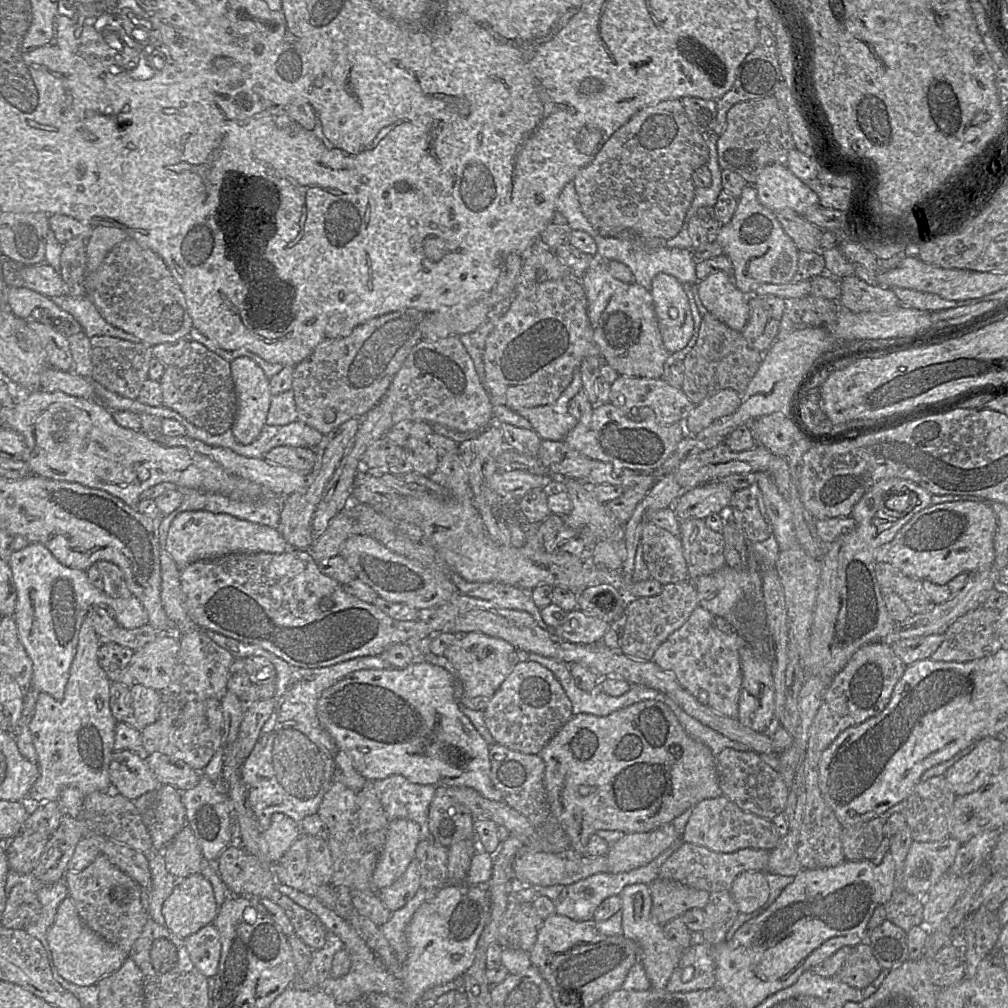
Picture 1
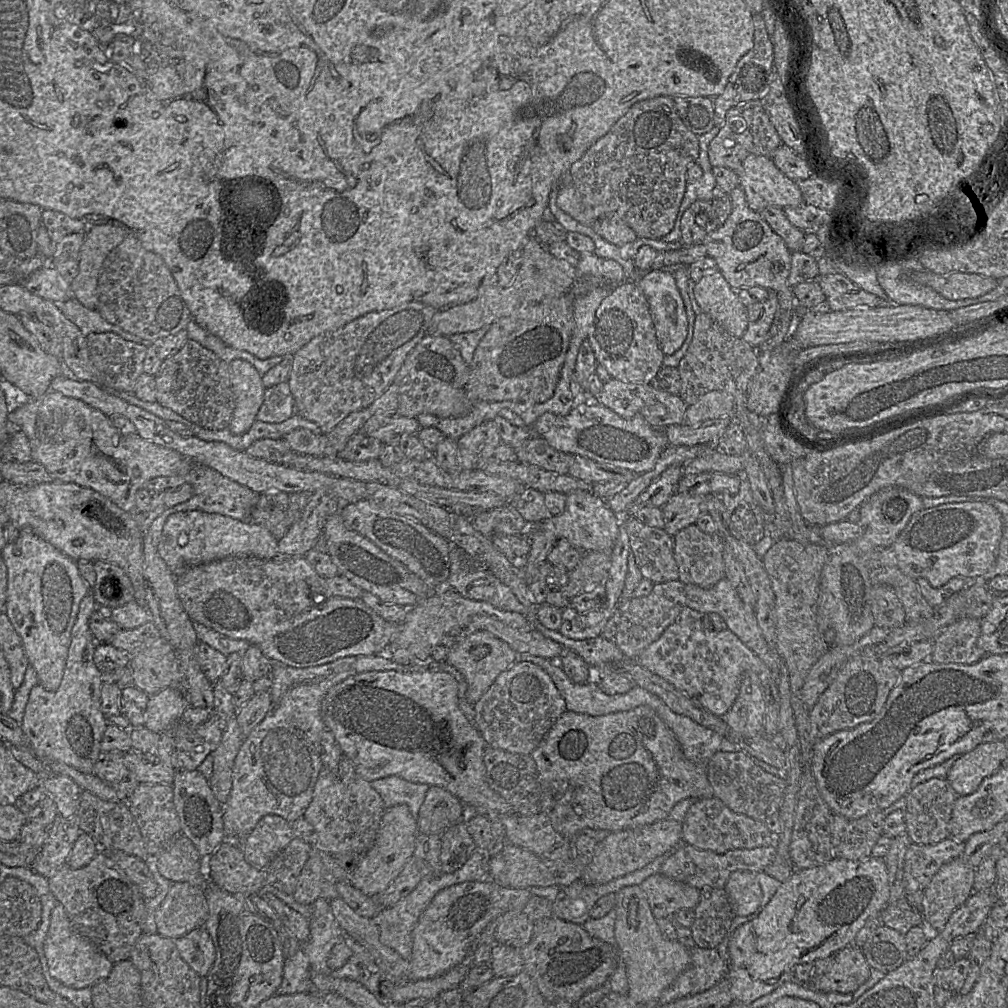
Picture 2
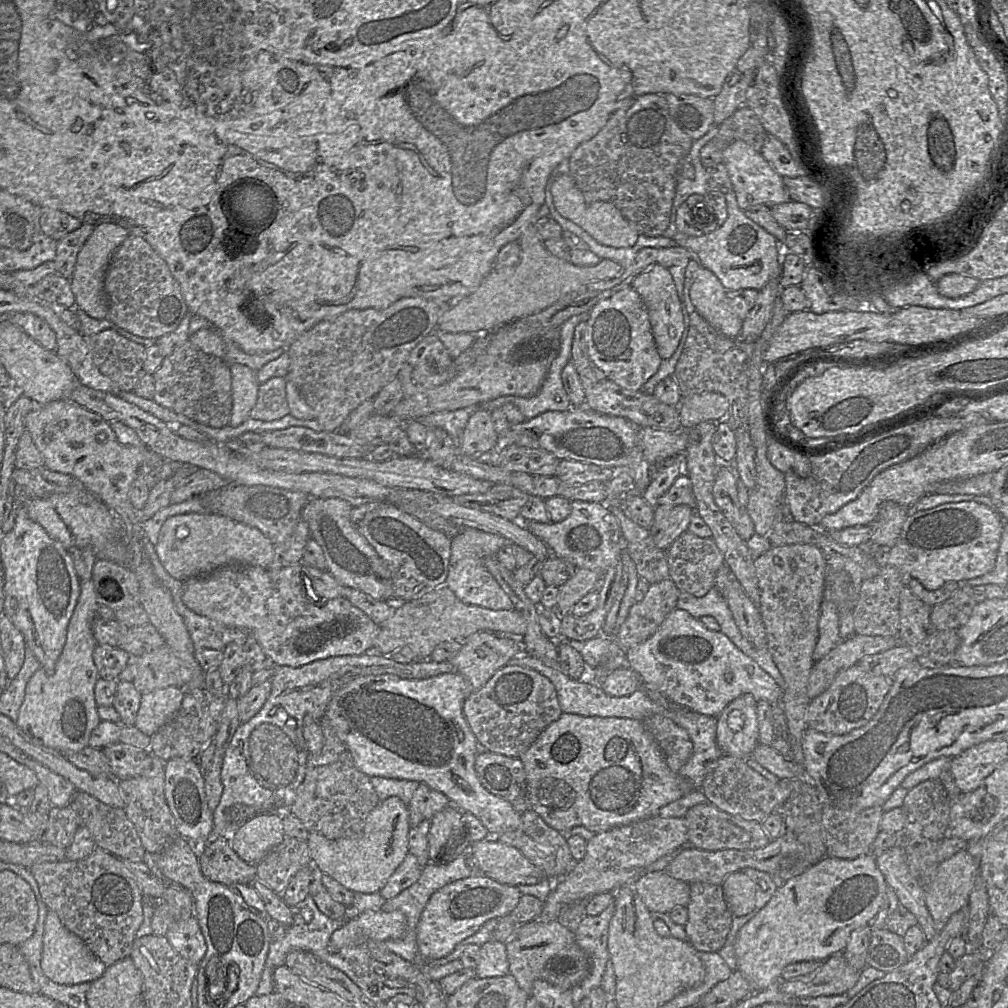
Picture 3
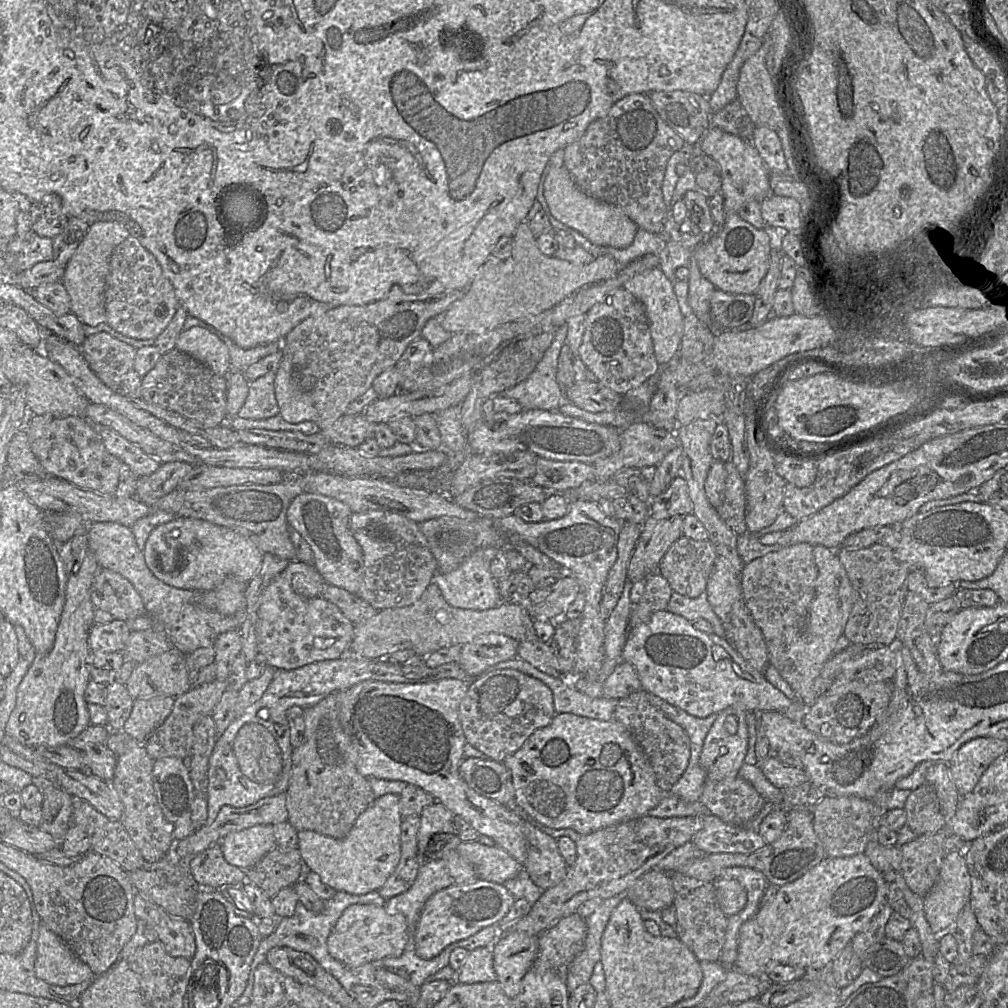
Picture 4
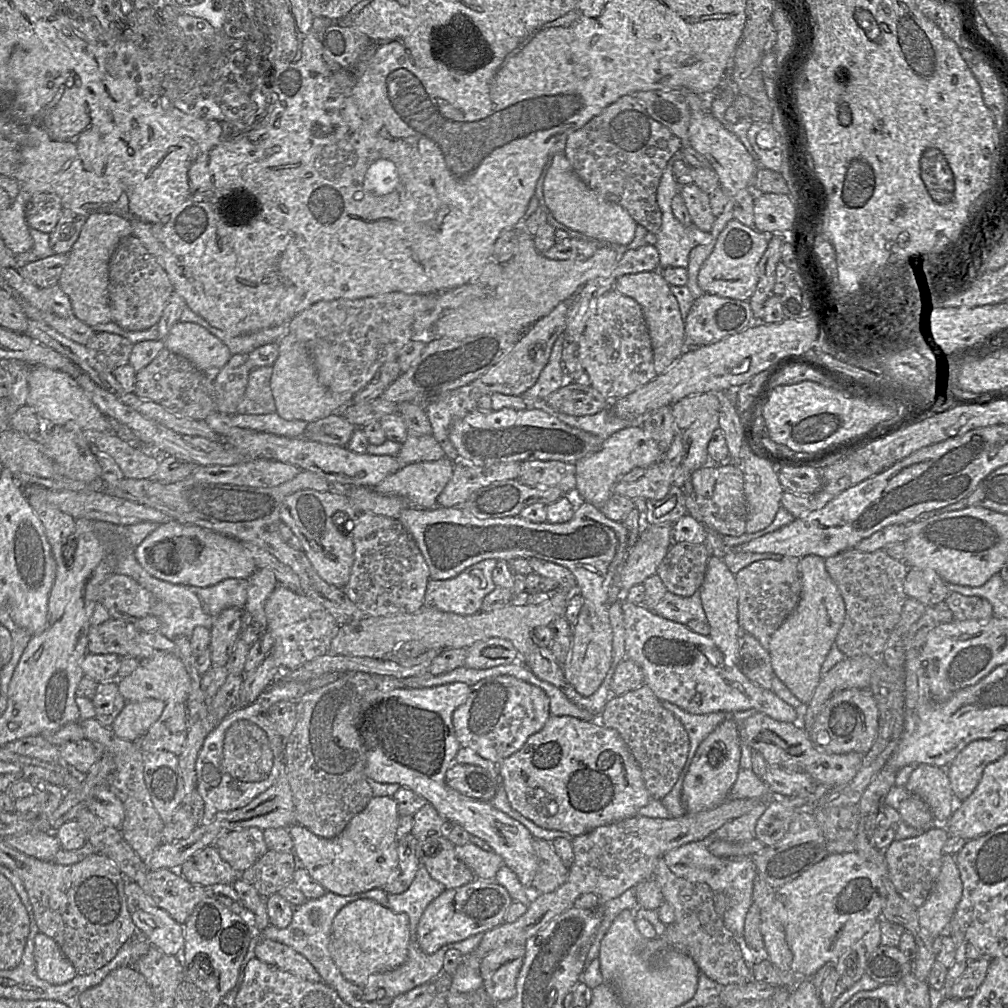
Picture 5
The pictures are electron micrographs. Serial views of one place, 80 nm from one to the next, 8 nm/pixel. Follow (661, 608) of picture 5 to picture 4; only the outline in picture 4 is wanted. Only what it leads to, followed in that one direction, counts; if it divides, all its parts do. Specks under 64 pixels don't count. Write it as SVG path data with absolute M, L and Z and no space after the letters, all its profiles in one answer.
M673 591L666 610L684 617L689 622L703 618L711 623L716 635L725 636L725 627L709 604L705 591L696 598L689 598Z

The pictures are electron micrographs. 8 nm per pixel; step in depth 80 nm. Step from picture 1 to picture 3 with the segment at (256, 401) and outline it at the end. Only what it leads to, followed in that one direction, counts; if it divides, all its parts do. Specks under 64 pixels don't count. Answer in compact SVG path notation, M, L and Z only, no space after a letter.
M231 364L232 410L229 426L236 427L249 419L255 406L259 383L256 372L243 364Z

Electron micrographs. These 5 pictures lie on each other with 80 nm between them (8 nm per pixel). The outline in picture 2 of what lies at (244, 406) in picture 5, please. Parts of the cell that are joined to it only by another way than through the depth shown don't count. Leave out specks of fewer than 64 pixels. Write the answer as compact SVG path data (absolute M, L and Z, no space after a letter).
M288 383L266 388L264 400L257 413L256 420L265 423L281 423L296 414L295 400Z

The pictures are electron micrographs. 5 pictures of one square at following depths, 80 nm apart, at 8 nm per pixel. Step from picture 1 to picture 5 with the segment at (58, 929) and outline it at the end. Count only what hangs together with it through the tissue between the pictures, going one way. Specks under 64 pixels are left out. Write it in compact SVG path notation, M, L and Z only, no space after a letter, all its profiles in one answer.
M41 932L35 937L35 964L37 976L53 985L67 983L78 975L56 941Z

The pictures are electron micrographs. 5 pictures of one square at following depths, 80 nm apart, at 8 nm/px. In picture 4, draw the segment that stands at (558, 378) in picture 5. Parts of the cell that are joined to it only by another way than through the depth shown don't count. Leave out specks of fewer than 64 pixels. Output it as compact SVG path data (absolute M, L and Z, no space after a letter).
M567 326L555 329L553 342L533 373L522 383L498 394L518 401L523 410L558 411L568 403L557 381L558 358L566 343Z

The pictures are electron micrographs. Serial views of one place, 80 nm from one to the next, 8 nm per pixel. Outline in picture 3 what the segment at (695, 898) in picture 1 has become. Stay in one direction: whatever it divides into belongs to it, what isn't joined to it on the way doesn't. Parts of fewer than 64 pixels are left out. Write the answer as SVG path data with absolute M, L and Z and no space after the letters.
M665 871L642 874L633 889L650 912L669 914L676 907L686 907L690 900L690 885Z

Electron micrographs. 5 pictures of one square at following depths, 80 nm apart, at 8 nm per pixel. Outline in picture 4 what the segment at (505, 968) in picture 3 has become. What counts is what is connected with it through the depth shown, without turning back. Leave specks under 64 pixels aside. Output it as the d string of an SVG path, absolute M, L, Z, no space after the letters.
M491 946L477 948L469 953L465 963L456 971L453 983L473 984L497 979Z

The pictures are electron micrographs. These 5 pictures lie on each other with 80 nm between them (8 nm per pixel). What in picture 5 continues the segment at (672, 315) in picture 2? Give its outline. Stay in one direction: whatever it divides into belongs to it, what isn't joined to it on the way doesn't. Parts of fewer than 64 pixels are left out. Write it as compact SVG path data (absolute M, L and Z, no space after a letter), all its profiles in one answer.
M659 270L624 274L618 277L613 289L633 298L642 308L653 350L656 375L663 373L683 353L685 348L684 320L670 285Z

